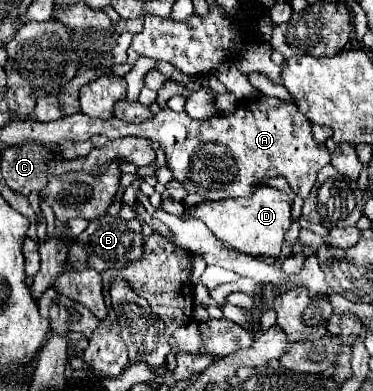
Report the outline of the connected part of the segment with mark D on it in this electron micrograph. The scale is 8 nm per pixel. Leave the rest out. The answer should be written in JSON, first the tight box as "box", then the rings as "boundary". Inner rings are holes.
{"box":[183,186,291,258],"boundary":[[[259,186],[249,198],[227,198],[219,202],[199,202],[193,208],[183,212],[183,218],[201,218],[207,228],[223,242],[233,248],[249,254],[249,256],[271,256],[279,258],[279,248],[285,232],[291,226],[291,206],[287,202],[287,194],[271,188]]]}

